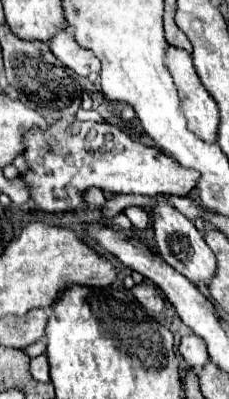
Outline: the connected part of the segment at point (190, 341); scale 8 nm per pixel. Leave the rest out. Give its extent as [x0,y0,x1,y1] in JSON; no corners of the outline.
[179,335,209,369]

